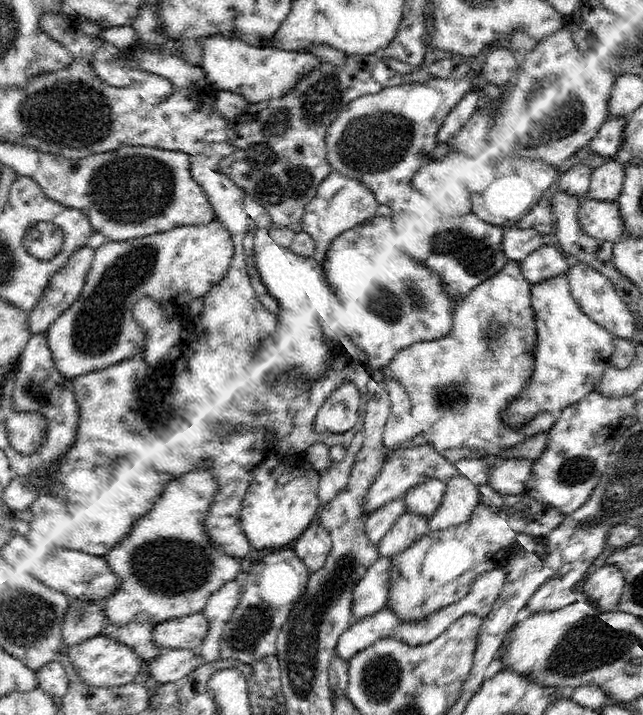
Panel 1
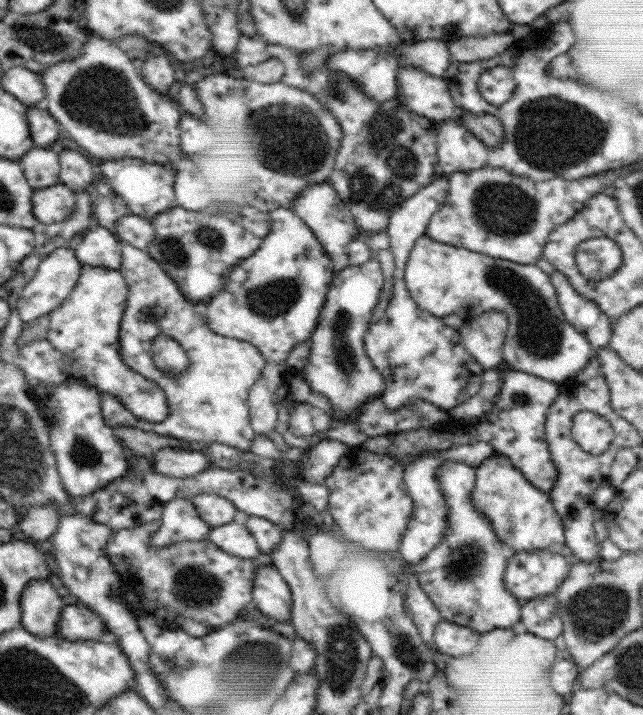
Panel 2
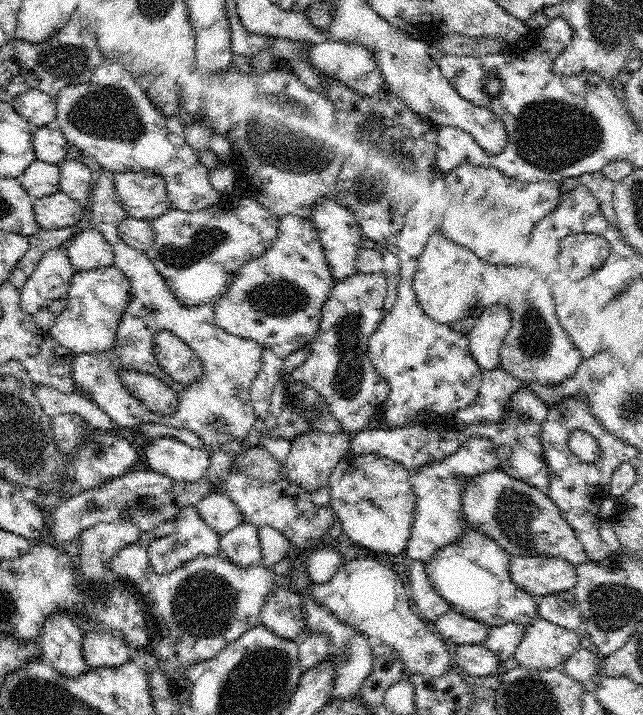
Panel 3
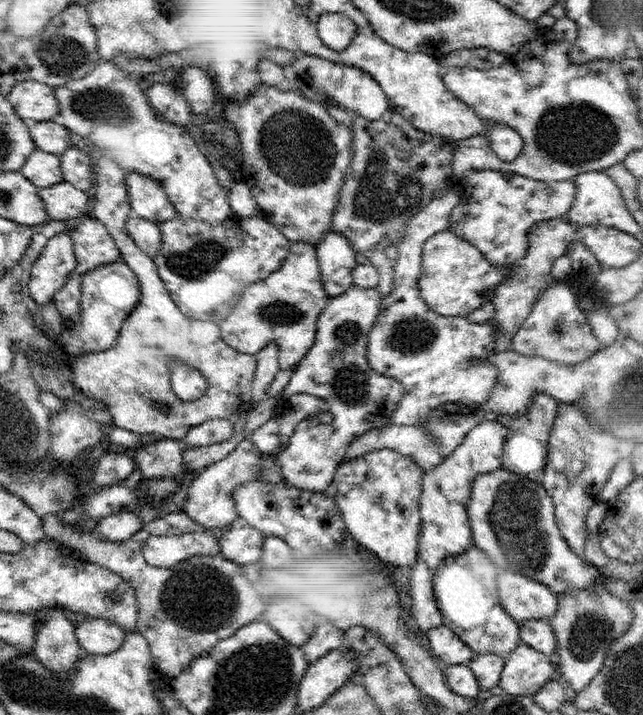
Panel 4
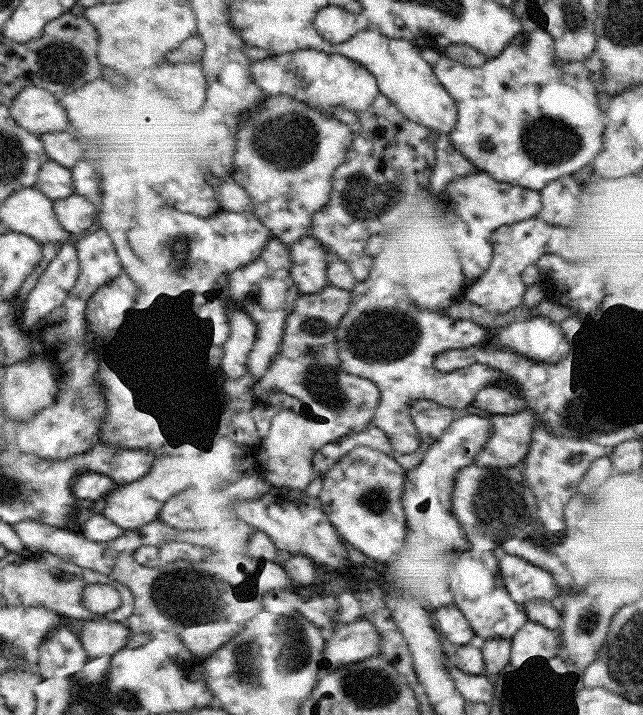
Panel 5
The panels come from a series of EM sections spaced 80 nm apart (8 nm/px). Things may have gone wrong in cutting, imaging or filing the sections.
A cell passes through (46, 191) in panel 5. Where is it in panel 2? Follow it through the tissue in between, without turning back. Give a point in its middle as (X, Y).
(41, 168)

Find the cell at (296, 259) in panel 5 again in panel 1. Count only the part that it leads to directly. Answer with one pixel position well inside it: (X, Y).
(341, 203)

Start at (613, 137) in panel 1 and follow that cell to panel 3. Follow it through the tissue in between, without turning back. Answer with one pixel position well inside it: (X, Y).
(50, 144)

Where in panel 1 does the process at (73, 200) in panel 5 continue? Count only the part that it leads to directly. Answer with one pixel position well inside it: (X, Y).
(600, 220)

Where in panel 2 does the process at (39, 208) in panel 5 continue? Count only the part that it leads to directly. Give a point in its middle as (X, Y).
(7, 199)

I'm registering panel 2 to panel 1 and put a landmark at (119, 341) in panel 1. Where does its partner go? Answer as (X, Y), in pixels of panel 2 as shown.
(517, 350)

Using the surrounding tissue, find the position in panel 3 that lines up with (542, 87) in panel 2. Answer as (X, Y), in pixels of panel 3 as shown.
(539, 87)

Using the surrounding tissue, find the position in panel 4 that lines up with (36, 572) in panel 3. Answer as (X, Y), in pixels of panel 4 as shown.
(26, 563)

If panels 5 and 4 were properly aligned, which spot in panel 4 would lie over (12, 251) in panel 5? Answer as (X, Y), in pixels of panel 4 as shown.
(5, 239)

